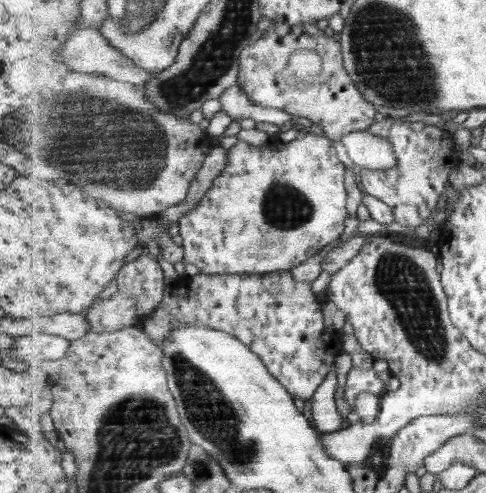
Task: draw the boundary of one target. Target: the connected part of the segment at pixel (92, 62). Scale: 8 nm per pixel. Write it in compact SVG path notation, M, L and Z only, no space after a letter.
M84 25L75 34L72 34L60 50L61 60L70 66L73 71L82 73L93 73L116 77L119 82L128 82L133 85L145 85L153 78L153 74L148 70L137 66L137 63L115 48L110 40L99 32L96 27Z

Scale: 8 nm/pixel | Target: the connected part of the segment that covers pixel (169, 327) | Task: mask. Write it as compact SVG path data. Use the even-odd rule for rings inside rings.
M290 270L255 274L199 272L191 278L179 277L166 291L165 301L161 302L151 316L142 318L140 326L161 348L164 340L179 324L203 325L235 335L264 359L268 370L284 383L294 398L309 400L335 368L336 358L343 352L341 331L327 332L325 314L321 310L322 303L320 295L311 290L311 283L297 281Z

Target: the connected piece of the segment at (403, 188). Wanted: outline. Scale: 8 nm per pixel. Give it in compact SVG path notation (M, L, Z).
M391 117L372 123L367 130L388 138L393 143L399 165L385 168L385 171L356 169L357 179L365 193L393 208L396 223L403 228L425 225L428 218L439 210L444 196L452 188L456 174L461 170L458 142L454 140L454 133L449 133L448 129L438 129L417 122L401 122Z

